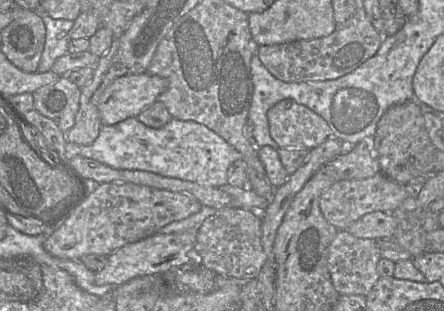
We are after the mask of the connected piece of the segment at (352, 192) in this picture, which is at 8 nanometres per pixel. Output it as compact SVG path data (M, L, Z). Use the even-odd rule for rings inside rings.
M383 173L363 179L346 179L335 182L319 199L325 219L338 230L345 230L364 215L374 212L392 213L414 191L389 179Z

